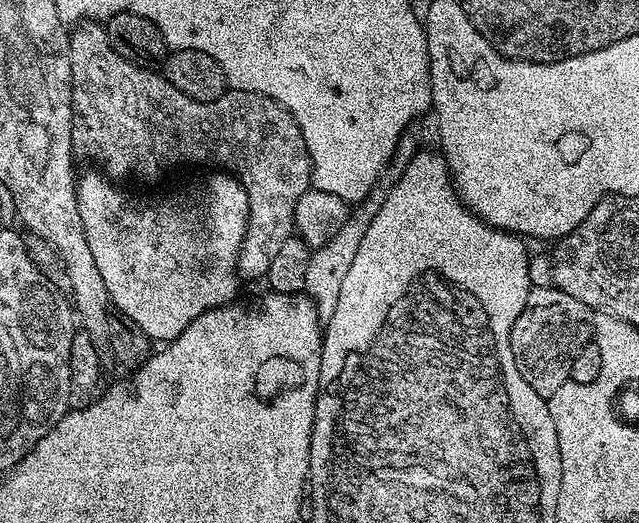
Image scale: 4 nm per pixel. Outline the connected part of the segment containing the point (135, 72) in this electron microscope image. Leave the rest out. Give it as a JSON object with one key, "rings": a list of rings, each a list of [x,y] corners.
{"rings":[[[83,22],[78,25],[70,33],[71,38],[71,146],[76,153],[79,152],[83,156],[88,156],[92,160],[96,169],[102,170],[106,175],[110,176],[116,182],[123,182],[126,176],[136,176],[139,180],[155,180],[158,176],[166,174],[170,168],[175,168],[178,164],[215,164],[220,169],[226,170],[234,174],[241,183],[243,189],[247,191],[247,196],[251,200],[251,219],[247,226],[247,233],[243,239],[243,245],[239,251],[239,275],[244,281],[259,280],[262,281],[266,277],[269,266],[273,262],[277,250],[281,250],[281,242],[285,242],[293,235],[295,226],[295,207],[297,200],[301,198],[301,194],[305,194],[307,189],[312,187],[311,182],[311,159],[307,157],[307,147],[303,141],[301,130],[297,126],[297,122],[293,118],[293,114],[289,110],[285,110],[285,106],[281,106],[271,96],[262,96],[256,92],[237,92],[228,90],[223,93],[221,98],[217,98],[213,102],[197,102],[193,98],[189,98],[185,94],[181,94],[181,90],[177,90],[177,86],[173,86],[173,82],[169,82],[162,74],[162,71],[156,70],[151,66],[144,66],[126,56],[117,54],[117,50],[113,50],[113,46],[109,46],[107,41],[107,30],[102,23],[99,22]]]}

